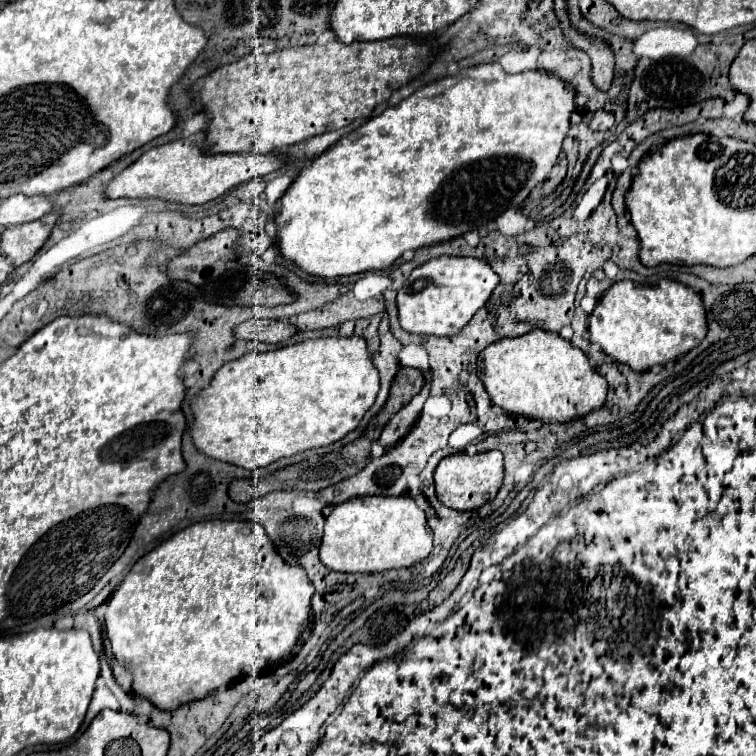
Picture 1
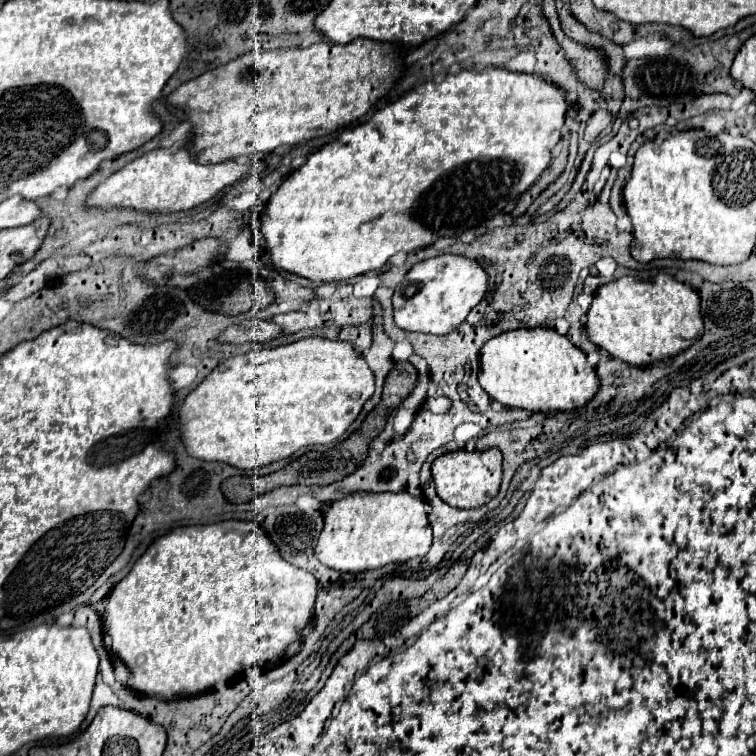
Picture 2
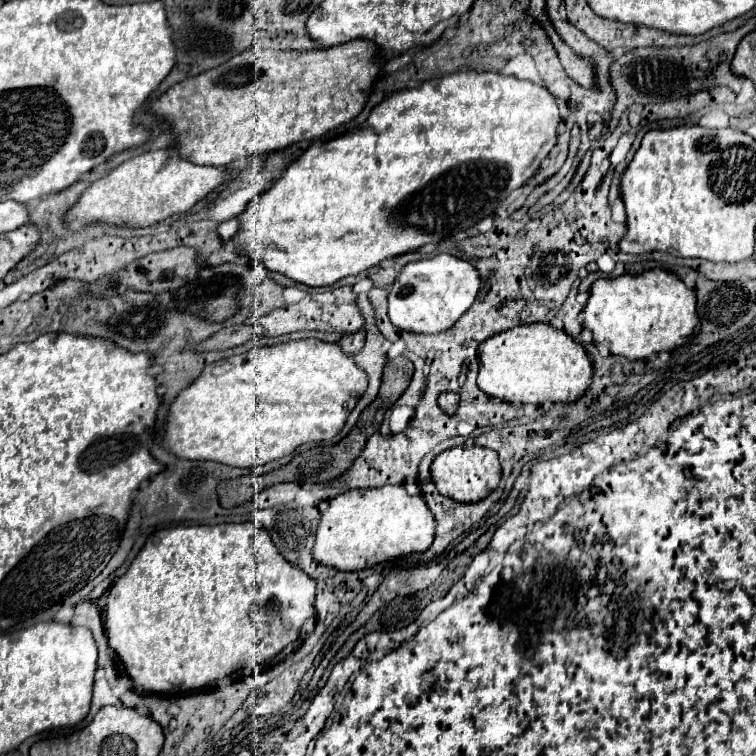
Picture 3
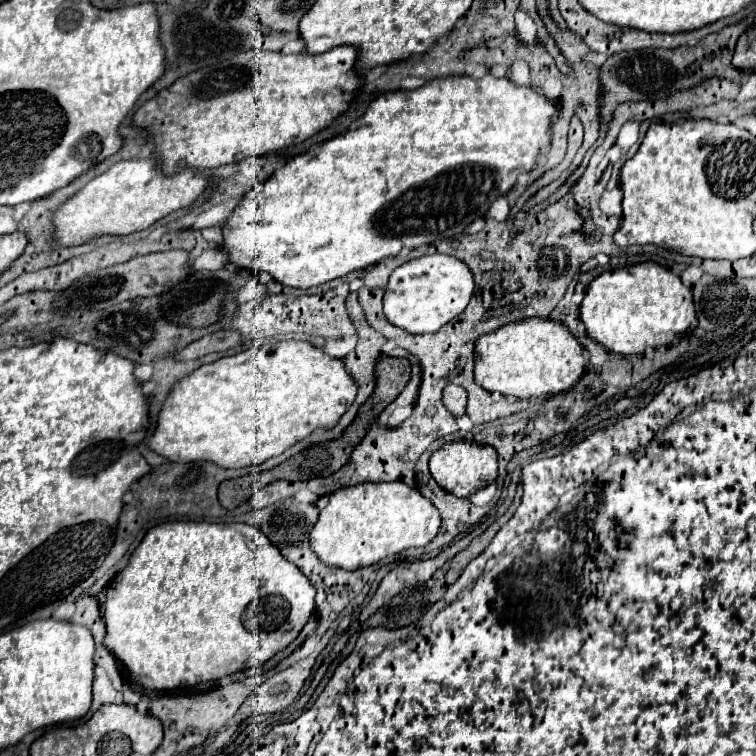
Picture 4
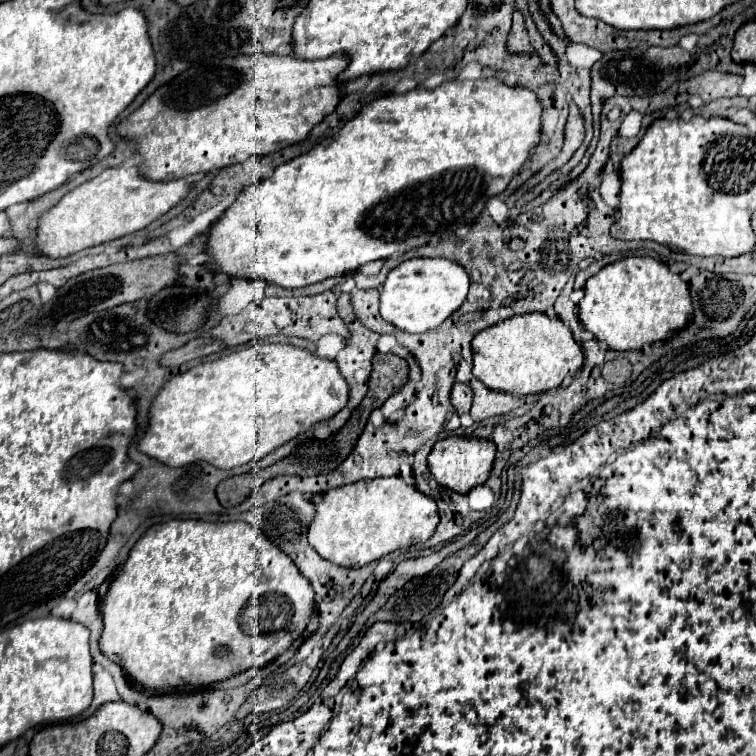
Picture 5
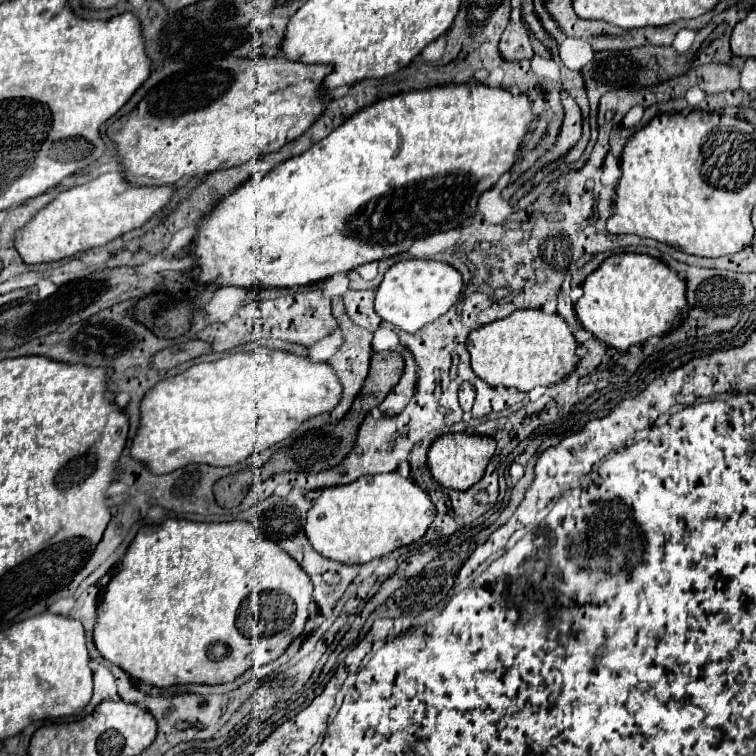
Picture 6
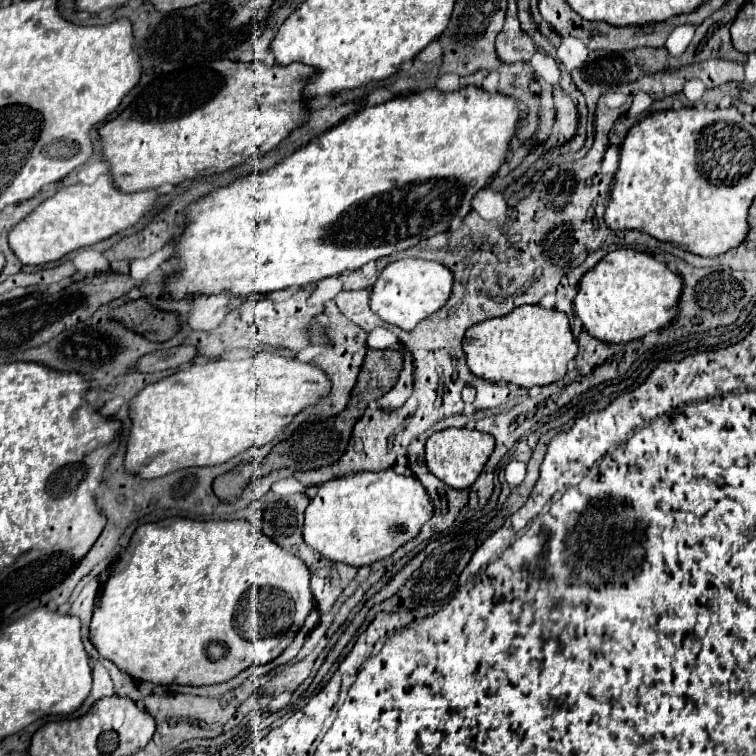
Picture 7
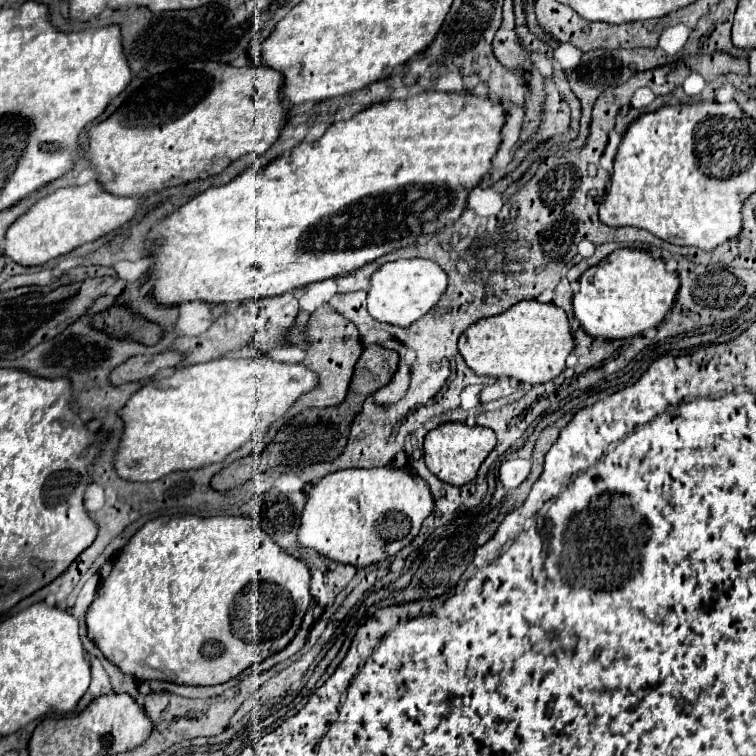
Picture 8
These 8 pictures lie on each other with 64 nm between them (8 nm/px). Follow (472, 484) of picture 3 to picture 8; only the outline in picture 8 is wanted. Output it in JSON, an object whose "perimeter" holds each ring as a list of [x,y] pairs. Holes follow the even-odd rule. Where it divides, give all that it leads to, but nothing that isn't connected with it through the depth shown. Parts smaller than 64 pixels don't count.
{"perimeter":[[[444,422],[426,434],[424,458],[426,458],[428,470],[432,470],[434,476],[438,476],[440,480],[444,480],[448,484],[464,486],[476,478],[480,464],[494,450],[494,446],[496,446],[496,434],[490,428],[468,426],[462,422]]]}

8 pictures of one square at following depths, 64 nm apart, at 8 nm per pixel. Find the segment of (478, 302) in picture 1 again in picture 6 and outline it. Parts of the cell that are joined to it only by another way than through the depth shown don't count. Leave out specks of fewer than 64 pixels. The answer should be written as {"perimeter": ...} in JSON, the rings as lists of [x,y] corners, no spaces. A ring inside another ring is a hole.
{"perimeter":[[[412,258],[400,260],[390,266],[376,288],[374,310],[380,318],[394,324],[404,332],[416,332],[424,324],[434,322],[438,316],[446,314],[448,308],[458,300],[462,290],[462,276],[456,268],[446,262],[426,260],[426,258]]]}

